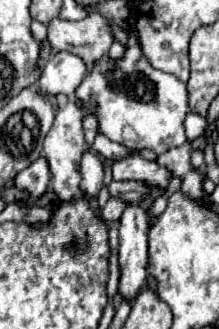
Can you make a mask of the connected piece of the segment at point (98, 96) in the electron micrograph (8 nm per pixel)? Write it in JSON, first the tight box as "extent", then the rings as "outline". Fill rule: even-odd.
{"extent":[75,29,189,155],"outline":[[[129,29],[127,49],[121,59],[109,59],[107,55],[95,61],[93,69],[85,75],[75,95],[91,107],[99,121],[99,133],[111,141],[123,143],[129,149],[153,149],[157,155],[171,147],[179,147],[187,141],[183,119],[189,111],[185,83],[175,75],[153,69],[147,57],[139,49],[135,29]]]}

